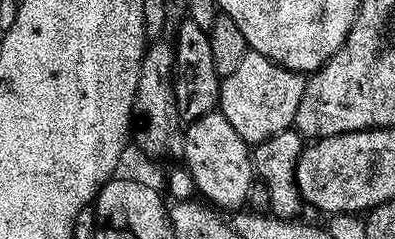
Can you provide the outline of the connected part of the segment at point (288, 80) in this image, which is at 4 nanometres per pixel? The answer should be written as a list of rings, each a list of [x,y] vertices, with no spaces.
[[[247,50],[242,61],[236,65],[236,70],[221,77],[218,108],[235,128],[236,134],[240,134],[246,144],[253,146],[293,125],[296,110],[300,110],[300,98],[304,98],[306,81],[303,73],[288,70],[264,58],[264,54]]]

